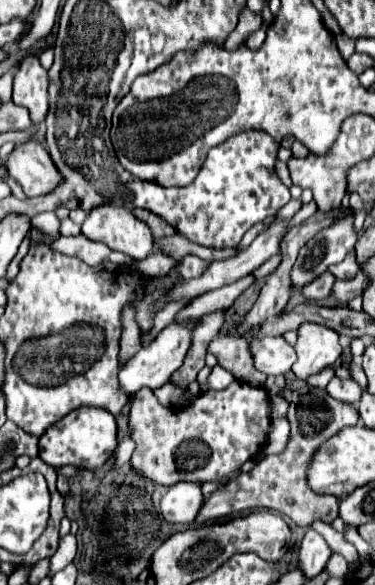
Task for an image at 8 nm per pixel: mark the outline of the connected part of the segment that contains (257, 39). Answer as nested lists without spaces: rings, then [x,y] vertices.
[[[265,21],[262,23],[262,27],[254,32],[246,41],[246,45],[253,51],[258,50],[266,39],[266,32],[269,24]]]

